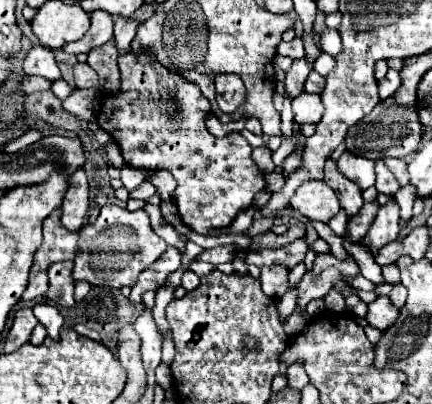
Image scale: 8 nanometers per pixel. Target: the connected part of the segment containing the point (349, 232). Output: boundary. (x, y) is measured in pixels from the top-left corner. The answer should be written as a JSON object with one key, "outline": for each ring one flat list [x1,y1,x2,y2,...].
{"outline":[[372,202,364,204,362,212,360,212,358,216,354,216,354,218,348,220,348,228,346,228,346,234,344,234,344,236,346,236,350,242,360,242,360,240,364,238,364,234,368,232,370,224,374,222,376,212,378,212,378,204,372,204]]}

